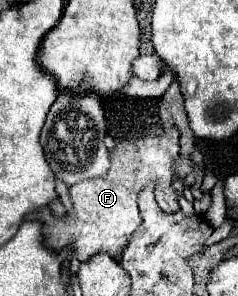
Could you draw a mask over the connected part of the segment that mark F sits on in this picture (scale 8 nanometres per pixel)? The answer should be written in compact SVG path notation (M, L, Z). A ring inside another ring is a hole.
M163 130L163 134L147 134L135 140L123 140L109 152L111 168L105 176L77 182L69 188L73 202L73 212L57 218L51 208L39 208L37 220L43 222L45 244L51 250L61 250L69 244L77 246L77 258L85 262L87 258L107 252L113 258L121 256L131 234L141 226L141 216L137 208L137 194L149 183L155 184L156 201L167 213L179 210L178 193L173 189L171 164L179 154L179 130Z

